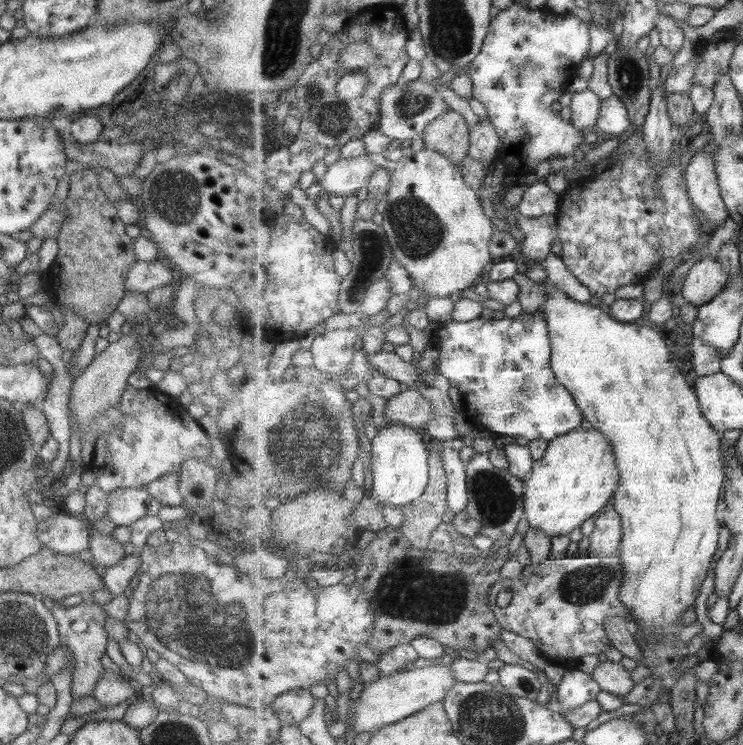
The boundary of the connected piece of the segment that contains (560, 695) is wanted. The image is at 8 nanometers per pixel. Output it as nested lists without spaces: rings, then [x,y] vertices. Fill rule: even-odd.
[[[575,669],[567,670],[557,685],[557,700],[563,709],[574,709],[596,699],[602,691],[594,676]]]

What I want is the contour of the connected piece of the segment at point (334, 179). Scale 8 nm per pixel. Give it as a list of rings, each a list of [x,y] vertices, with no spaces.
[[[368,155],[354,159],[341,156],[335,163],[327,166],[319,184],[328,195],[345,198],[365,188],[379,168]]]

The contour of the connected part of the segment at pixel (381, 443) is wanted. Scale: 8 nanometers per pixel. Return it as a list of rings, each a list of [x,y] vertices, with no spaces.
[[[387,420],[386,427],[379,430],[378,435],[372,440],[371,447],[373,476],[371,488],[377,502],[391,503],[404,508],[425,492],[429,484],[430,470],[430,452],[427,446],[416,428],[407,426],[401,421]]]

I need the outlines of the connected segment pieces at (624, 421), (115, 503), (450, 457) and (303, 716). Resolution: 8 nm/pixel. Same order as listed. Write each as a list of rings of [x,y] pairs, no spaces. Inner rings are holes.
[[[550,283],[548,289],[547,300],[542,302],[543,308],[537,312],[545,315],[547,327],[549,327],[549,337],[552,343],[552,368],[556,375],[557,381],[563,386],[568,387],[569,392],[576,399],[576,403],[581,407],[585,418],[597,430],[601,430],[607,440],[613,446],[613,452],[617,457],[617,464],[620,468],[620,485],[617,487],[614,494],[613,508],[622,516],[622,526],[624,527],[624,537],[622,538],[622,548],[620,551],[620,564],[622,565],[622,581],[620,601],[625,608],[628,608],[634,616],[635,622],[632,623],[635,627],[640,626],[644,632],[652,634],[648,636],[649,639],[644,639],[637,635],[634,640],[642,651],[642,664],[643,673],[652,675],[654,678],[661,678],[668,680],[673,670],[677,670],[683,662],[682,646],[680,645],[680,631],[682,627],[678,625],[679,620],[683,618],[683,614],[694,606],[697,596],[701,594],[701,586],[709,576],[709,570],[713,566],[713,556],[719,548],[719,534],[724,523],[717,518],[719,514],[719,500],[723,494],[724,482],[726,481],[726,472],[724,471],[724,462],[721,456],[721,434],[713,429],[709,420],[705,418],[703,410],[700,405],[700,398],[696,393],[694,385],[689,386],[689,382],[685,380],[685,376],[681,377],[678,374],[679,365],[676,363],[675,358],[671,357],[671,352],[667,350],[667,342],[665,342],[664,329],[654,326],[637,326],[633,323],[623,323],[613,318],[611,314],[603,312],[601,308],[591,306],[589,303],[577,302],[573,298],[569,298],[561,288],[557,288],[555,284]],[[669,624],[675,624],[679,627],[679,631],[671,631],[667,629]]]
[[[120,488],[112,490],[106,497],[106,520],[112,521],[115,526],[129,526],[138,518],[145,515],[156,515],[161,508],[147,489]]]
[[[450,441],[443,442],[442,461],[447,471],[448,506],[455,514],[467,510],[469,493],[466,465],[461,460],[461,452],[451,446]]]
[[[299,688],[278,696],[271,707],[277,711],[283,726],[301,726],[309,718],[315,705],[316,698],[310,689]]]

